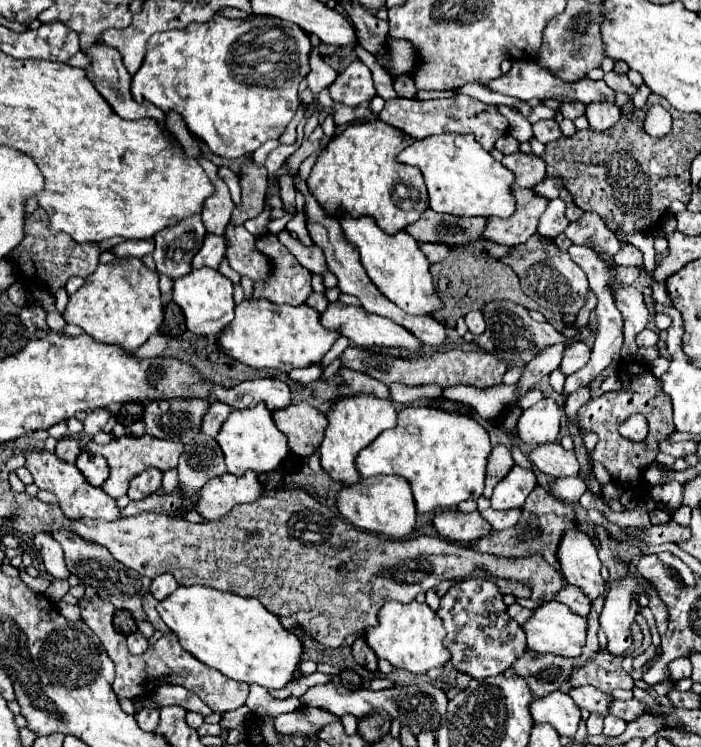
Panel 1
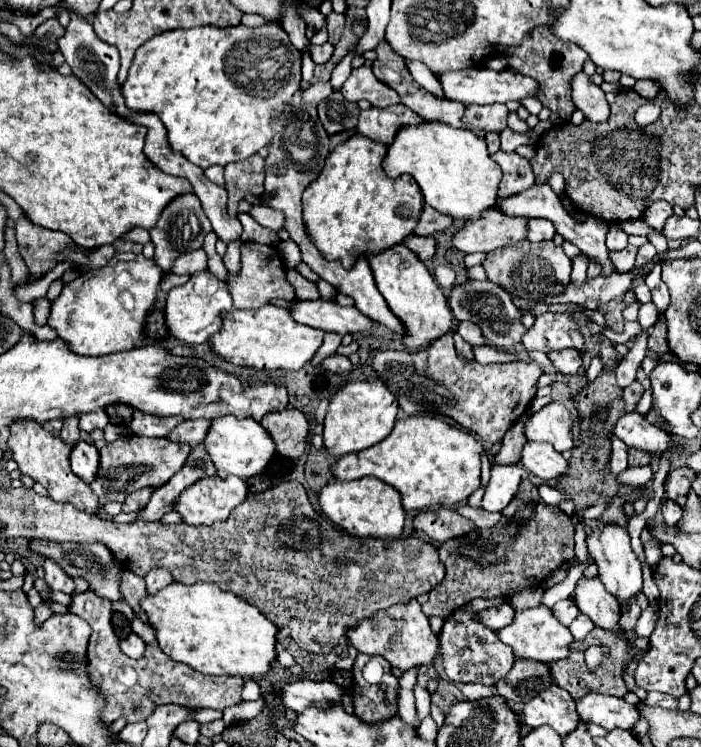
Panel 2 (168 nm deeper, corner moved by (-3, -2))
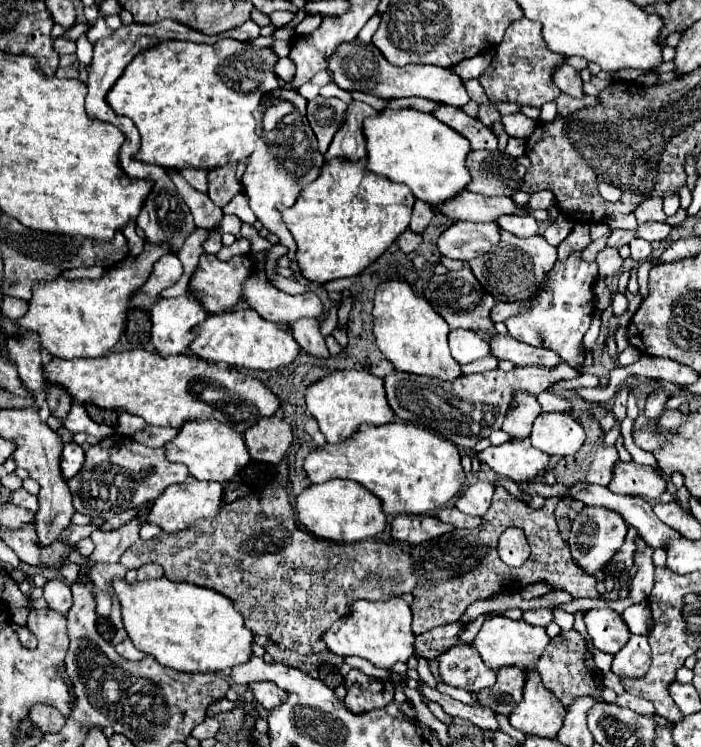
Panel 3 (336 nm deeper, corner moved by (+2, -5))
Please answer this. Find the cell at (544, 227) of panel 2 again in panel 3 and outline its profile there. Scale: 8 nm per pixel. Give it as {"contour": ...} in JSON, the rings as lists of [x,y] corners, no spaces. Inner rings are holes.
{"contour":[[[505,214],[503,218],[495,220],[503,230],[519,236],[519,238],[529,238],[537,234],[537,220],[533,216],[519,216],[519,214]]]}

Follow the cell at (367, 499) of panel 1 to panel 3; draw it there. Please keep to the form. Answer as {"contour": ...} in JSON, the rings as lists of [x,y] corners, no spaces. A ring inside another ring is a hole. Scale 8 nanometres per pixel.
{"contour":[[[331,480],[325,484],[307,486],[293,504],[297,522],[313,532],[317,538],[325,538],[331,542],[357,542],[357,540],[371,540],[379,532],[383,532],[387,516],[383,514],[379,498],[351,480]]]}

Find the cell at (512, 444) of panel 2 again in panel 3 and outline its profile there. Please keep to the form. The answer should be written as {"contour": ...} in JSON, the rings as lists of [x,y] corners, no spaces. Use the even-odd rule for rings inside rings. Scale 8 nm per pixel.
{"contour":[[[519,390],[519,394],[515,394],[515,402],[511,404],[511,410],[507,410],[505,414],[503,432],[507,432],[511,438],[529,438],[533,420],[539,414],[541,414],[541,406],[537,402],[537,396]]]}

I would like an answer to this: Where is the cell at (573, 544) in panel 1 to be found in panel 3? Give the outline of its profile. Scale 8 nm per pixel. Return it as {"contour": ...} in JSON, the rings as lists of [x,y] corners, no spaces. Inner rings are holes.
{"contour":[[[587,610],[585,626],[593,644],[607,654],[617,654],[631,636],[621,614],[615,610]]]}

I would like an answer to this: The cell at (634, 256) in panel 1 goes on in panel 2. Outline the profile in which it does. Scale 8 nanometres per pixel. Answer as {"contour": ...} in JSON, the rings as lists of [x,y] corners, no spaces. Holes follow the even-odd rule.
{"contour":[[[628,245],[628,247],[622,249],[622,251],[610,253],[610,259],[612,259],[612,263],[616,265],[616,269],[618,269],[620,273],[626,273],[626,271],[630,271],[630,269],[634,267],[636,253],[638,253],[638,249],[636,249],[634,245]]]}

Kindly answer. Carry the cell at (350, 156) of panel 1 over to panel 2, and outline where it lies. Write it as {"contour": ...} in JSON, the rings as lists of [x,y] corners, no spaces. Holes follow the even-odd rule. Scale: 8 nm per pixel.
{"contour":[[[352,135],[348,141],[336,145],[334,151],[330,151],[324,169],[302,195],[306,233],[326,259],[336,259],[346,269],[352,267],[360,253],[370,255],[402,243],[402,239],[414,233],[414,227],[420,221],[420,211],[424,209],[420,187],[414,183],[412,175],[400,175],[396,179],[388,177],[382,169],[386,153],[388,147],[384,147],[384,143],[372,143],[372,139],[364,139],[364,135]]]}

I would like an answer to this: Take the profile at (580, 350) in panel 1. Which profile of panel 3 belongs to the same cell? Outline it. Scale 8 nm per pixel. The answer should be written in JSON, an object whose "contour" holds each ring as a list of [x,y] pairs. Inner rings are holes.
{"contour":[[[495,334],[489,340],[491,346],[491,356],[497,360],[509,360],[515,366],[545,366],[545,368],[555,368],[561,360],[555,352],[545,350],[545,348],[533,348],[527,346],[509,334]]]}

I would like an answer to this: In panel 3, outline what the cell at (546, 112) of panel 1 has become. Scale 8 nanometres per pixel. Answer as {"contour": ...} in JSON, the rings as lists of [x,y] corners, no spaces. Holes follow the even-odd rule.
{"contour":[[[521,112],[511,116],[501,116],[499,122],[503,124],[503,130],[513,138],[527,138],[535,130],[535,122]]]}

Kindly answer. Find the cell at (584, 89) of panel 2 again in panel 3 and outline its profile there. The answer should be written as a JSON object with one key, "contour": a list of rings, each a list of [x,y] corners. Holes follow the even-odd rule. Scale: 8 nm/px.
{"contour":[[[561,64],[561,66],[557,66],[555,68],[555,72],[553,72],[553,82],[555,82],[555,86],[561,90],[561,92],[565,92],[565,94],[569,94],[569,96],[575,96],[575,98],[581,98],[583,96],[583,90],[581,90],[581,76],[579,76],[579,72],[575,70],[575,68],[571,68],[569,64]]]}

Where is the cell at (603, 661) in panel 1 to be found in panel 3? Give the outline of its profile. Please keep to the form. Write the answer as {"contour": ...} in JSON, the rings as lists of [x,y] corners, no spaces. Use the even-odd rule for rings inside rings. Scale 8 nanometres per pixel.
{"contour":[[[575,630],[561,632],[557,638],[553,638],[547,644],[547,650],[543,652],[543,658],[537,660],[535,668],[541,674],[543,686],[547,690],[551,690],[559,698],[559,702],[563,702],[563,706],[567,706],[571,702],[571,698],[577,698],[577,696],[585,696],[585,694],[601,696],[603,674],[595,666],[593,656],[587,652],[585,638]]]}

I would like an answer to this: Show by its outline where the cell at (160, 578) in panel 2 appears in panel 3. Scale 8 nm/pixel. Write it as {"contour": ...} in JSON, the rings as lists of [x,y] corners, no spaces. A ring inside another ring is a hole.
{"contour":[[[143,564],[137,570],[139,580],[153,580],[153,578],[163,578],[163,568],[159,564]]]}

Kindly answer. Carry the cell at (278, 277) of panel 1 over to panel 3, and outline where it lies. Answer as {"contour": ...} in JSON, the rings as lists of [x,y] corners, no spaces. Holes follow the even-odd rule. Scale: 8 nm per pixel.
{"contour":[[[201,254],[199,264],[195,274],[189,280],[189,296],[199,300],[199,304],[209,312],[209,314],[221,314],[233,304],[241,302],[241,290],[245,280],[253,272],[253,262],[249,256],[233,256],[227,262],[219,260],[215,254]]]}

